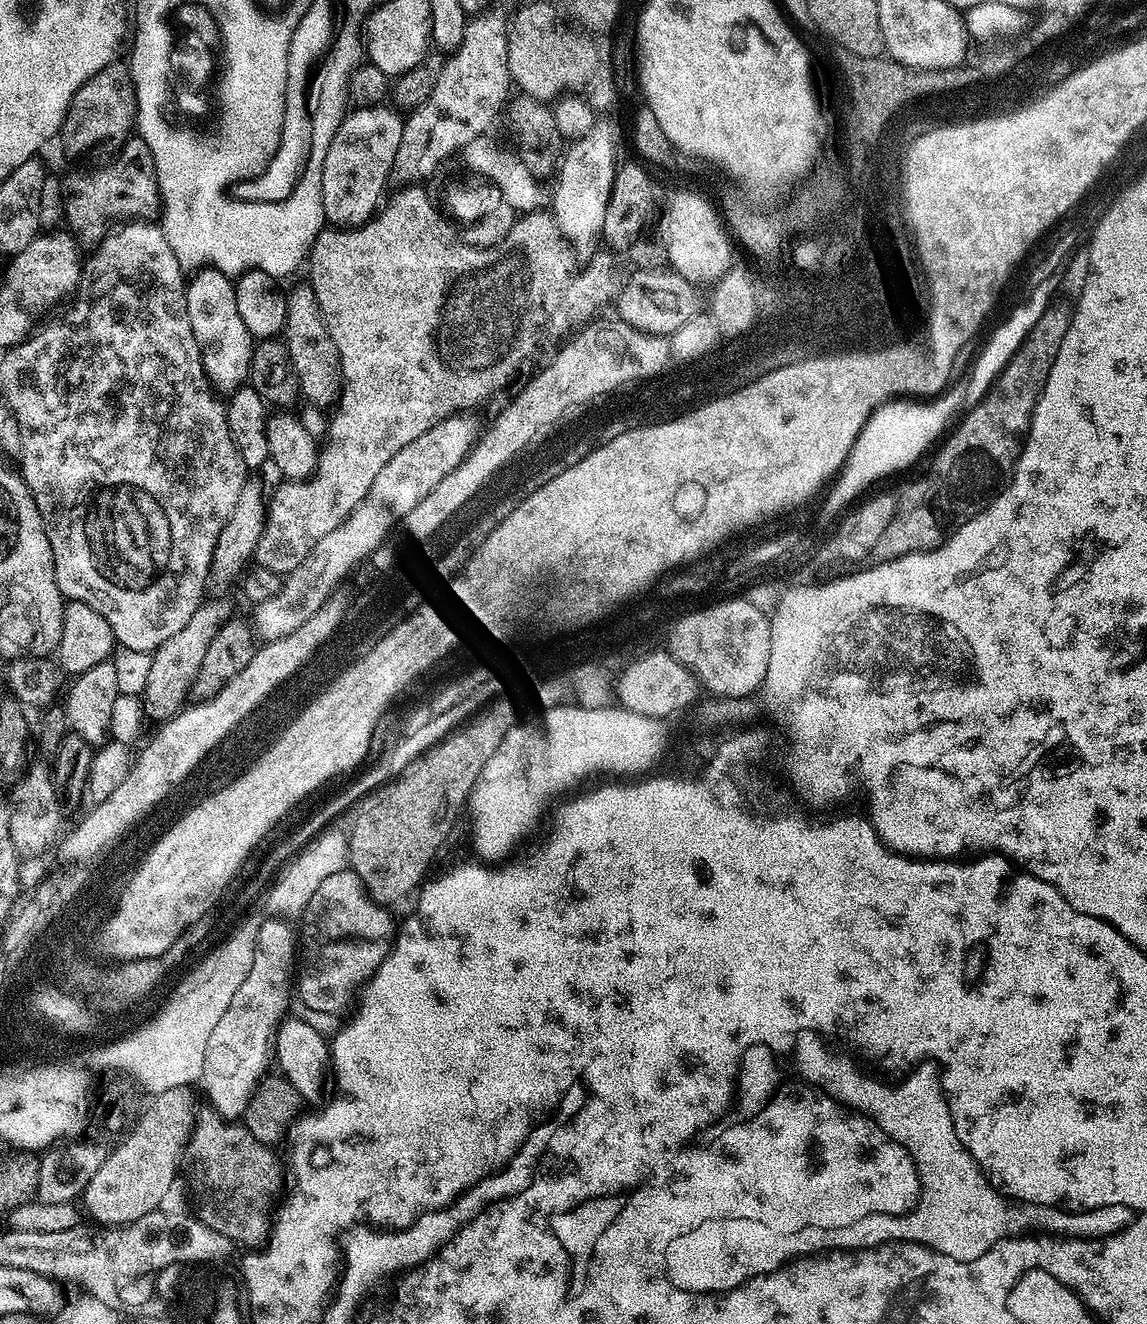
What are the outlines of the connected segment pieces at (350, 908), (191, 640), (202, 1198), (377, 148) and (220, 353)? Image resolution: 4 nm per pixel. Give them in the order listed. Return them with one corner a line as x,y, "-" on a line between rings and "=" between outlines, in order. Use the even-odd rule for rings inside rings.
345,870
323,879
302,911
304,936
302,932
302,951
298,956
298,971
294,976
294,992
295,995
300,995
305,1009
340,1014
348,1003
349,1007
357,999
360,989
376,973
378,966
382,966
398,935
398,924
397,921
392,921
392,916
389,909
381,907
368,897
364,883
356,872
=
205,603
198,610
194,610
190,622
186,622
186,626
182,626
182,630
174,634
174,638
166,638
166,642
162,642
162,646
158,646
156,651
151,653
150,674
147,675
142,693
144,715
149,721
169,720
185,707
192,691
192,684
202,666
202,658
206,658
206,649
225,619
225,613
220,613
218,605
=
207,1106
208,1108
200,1108
196,1114
196,1121
193,1126
192,1136
188,1140
188,1144
185,1146
183,1161
182,1161
182,1176
188,1179
188,1196
192,1199
191,1211
194,1215
205,1223
206,1226
210,1226
213,1230
218,1230
219,1233
226,1235
226,1237
232,1240
233,1245
240,1246
240,1244
248,1244
244,1246
258,1246
261,1245
266,1239
270,1231
270,1208
268,1212
268,1195
275,1190
280,1184
280,1172
282,1176
282,1164
276,1161
276,1156
269,1145
263,1144
254,1138
254,1134
248,1132
247,1126
242,1122
237,1122
235,1119
229,1118
221,1114
215,1107
=
383,103
372,107
356,106
340,121
338,130
330,142
330,150
326,150
326,162
322,162
322,206
324,219
329,225
337,228
357,228
376,215
385,199
384,187
387,186
388,179
391,181
394,176
394,154
398,154
398,146
402,143
405,122
405,117
395,107
386,107
=
214,266
193,271
186,284
186,310
213,389
220,394
235,392
247,381
254,338
238,314
233,277
219,272

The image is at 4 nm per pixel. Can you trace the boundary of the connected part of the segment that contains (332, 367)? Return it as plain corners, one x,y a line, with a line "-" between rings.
301,282
286,294
287,310
282,343
288,355
289,365
299,393
314,404
329,404
337,395
339,380
339,360
337,348
329,336
328,328
321,318
317,300
311,284

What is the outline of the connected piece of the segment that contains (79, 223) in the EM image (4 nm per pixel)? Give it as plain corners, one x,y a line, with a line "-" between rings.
133,134
119,145
117,152
120,153
113,160
106,161
101,168
92,168
89,172
76,172
73,176
63,177
63,219
66,224
68,220
67,227
81,245
99,244
108,235
110,225
121,218
152,218
162,207
154,154
150,154
150,146
146,146
140,135

